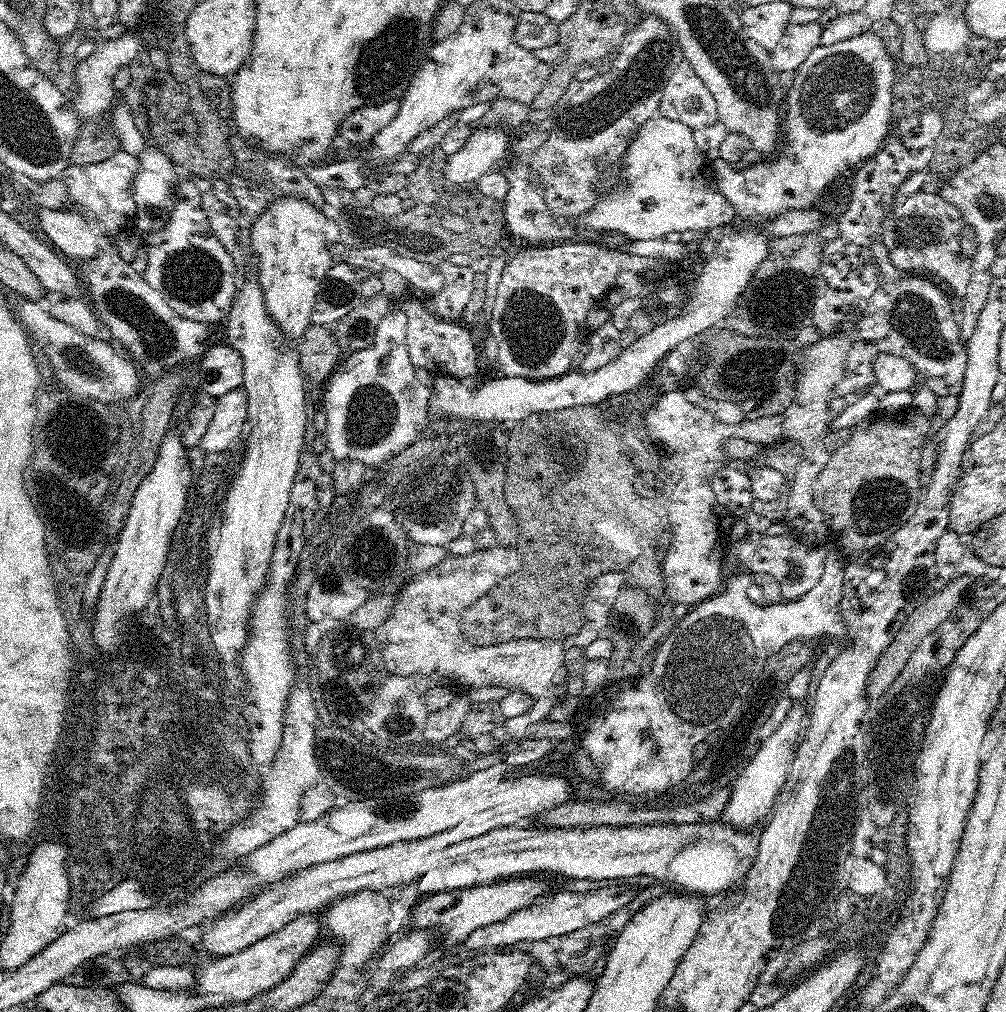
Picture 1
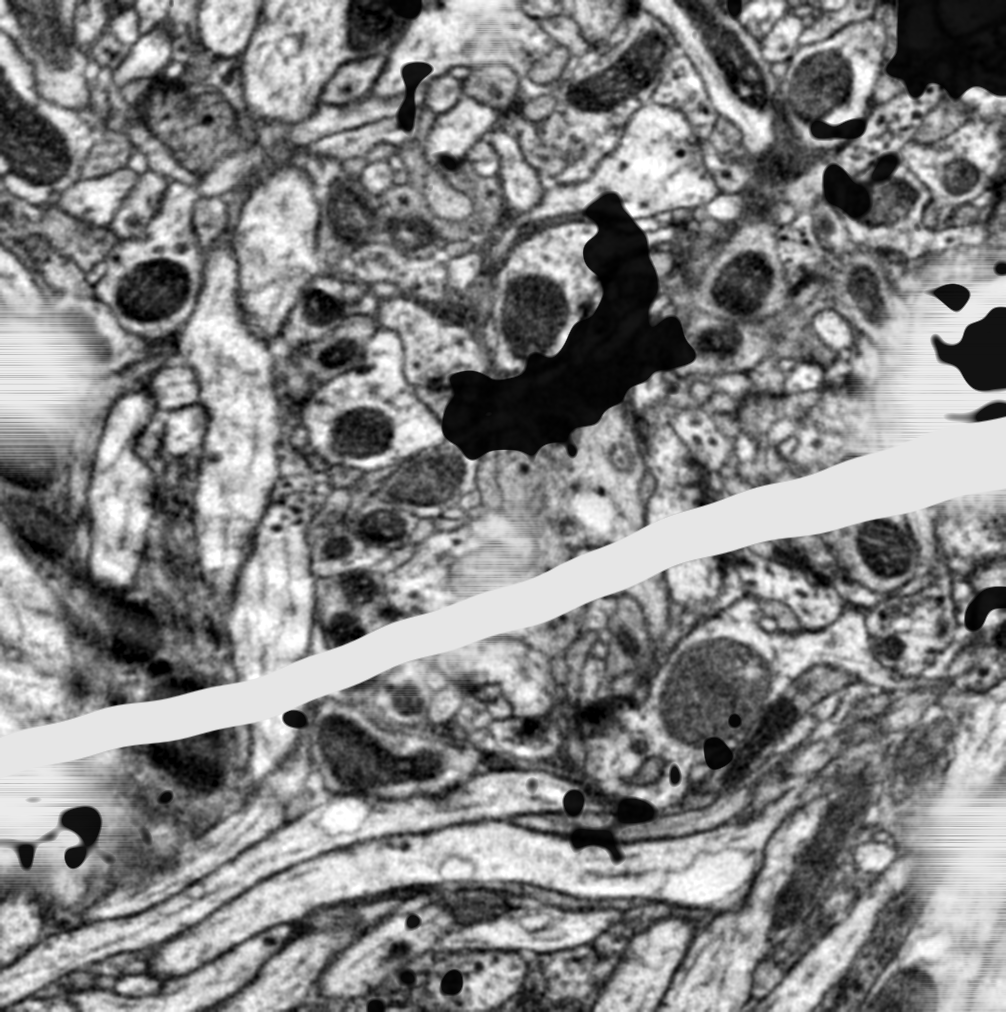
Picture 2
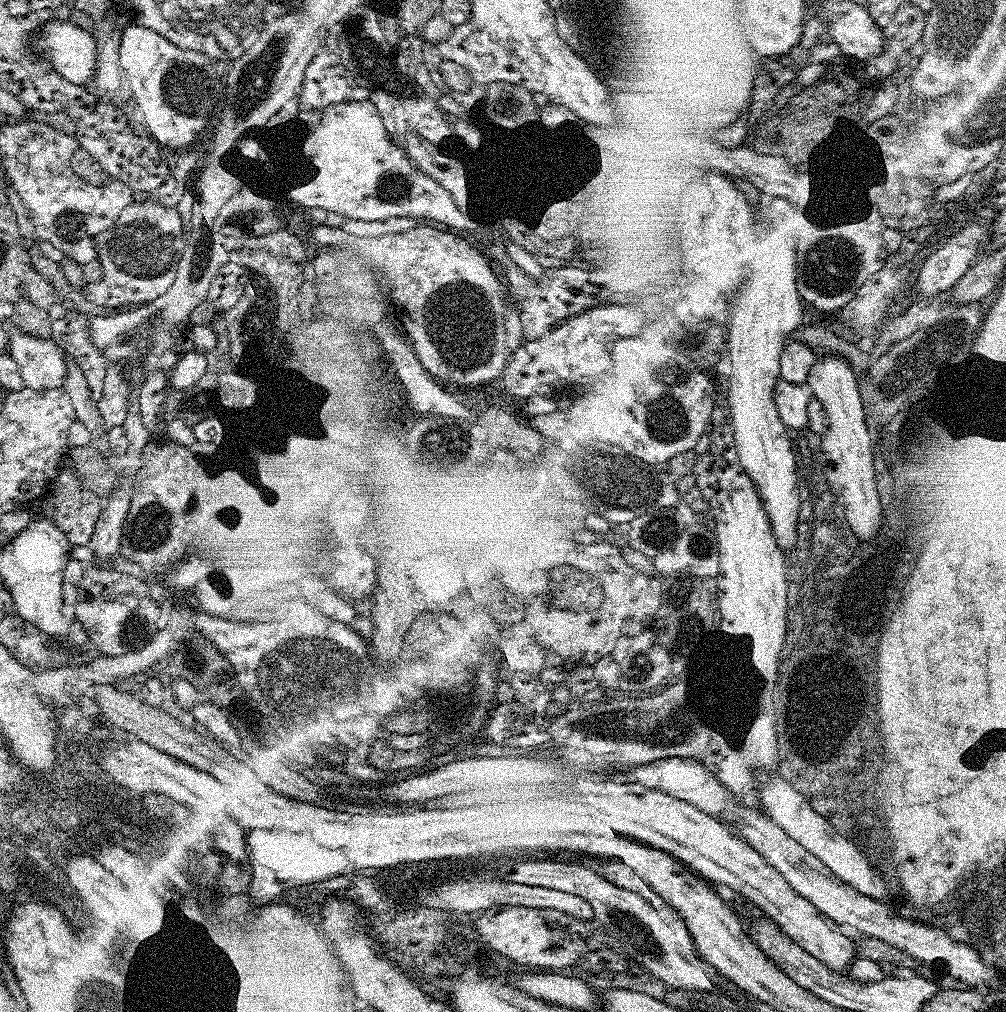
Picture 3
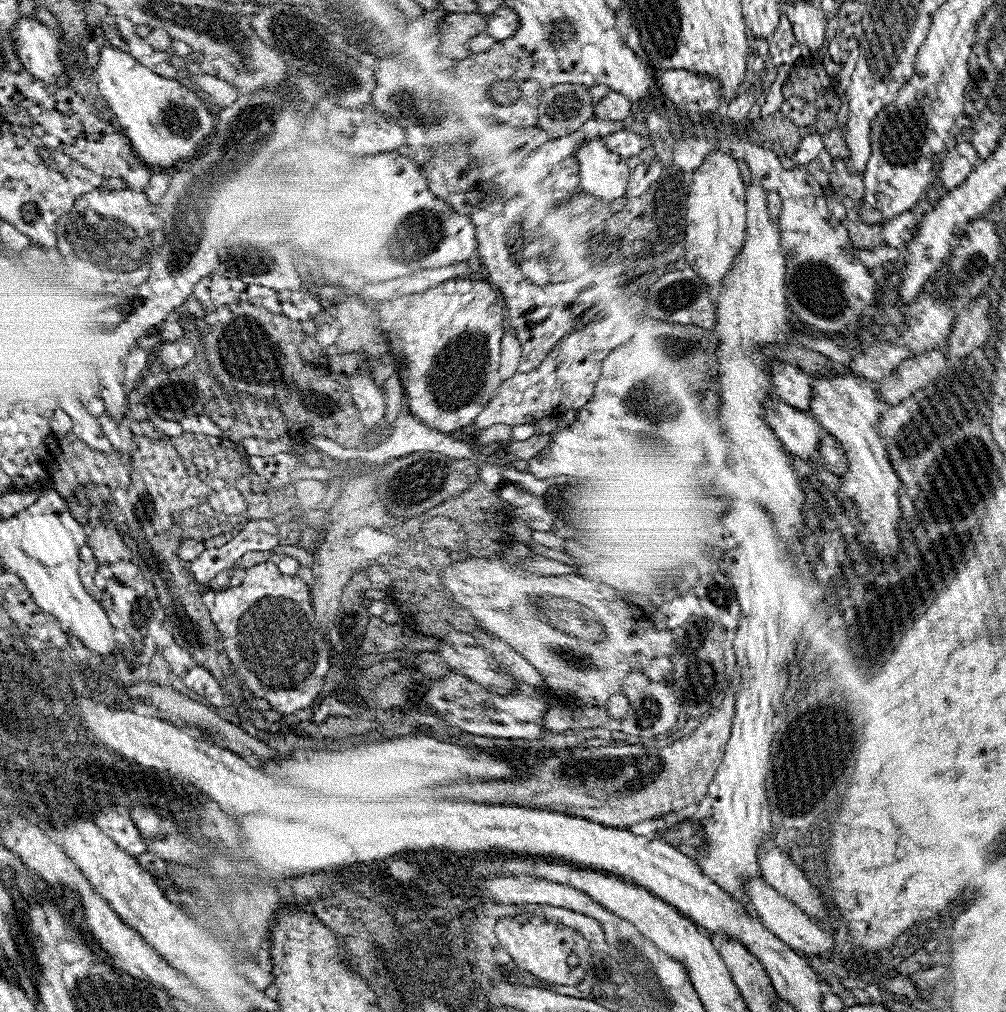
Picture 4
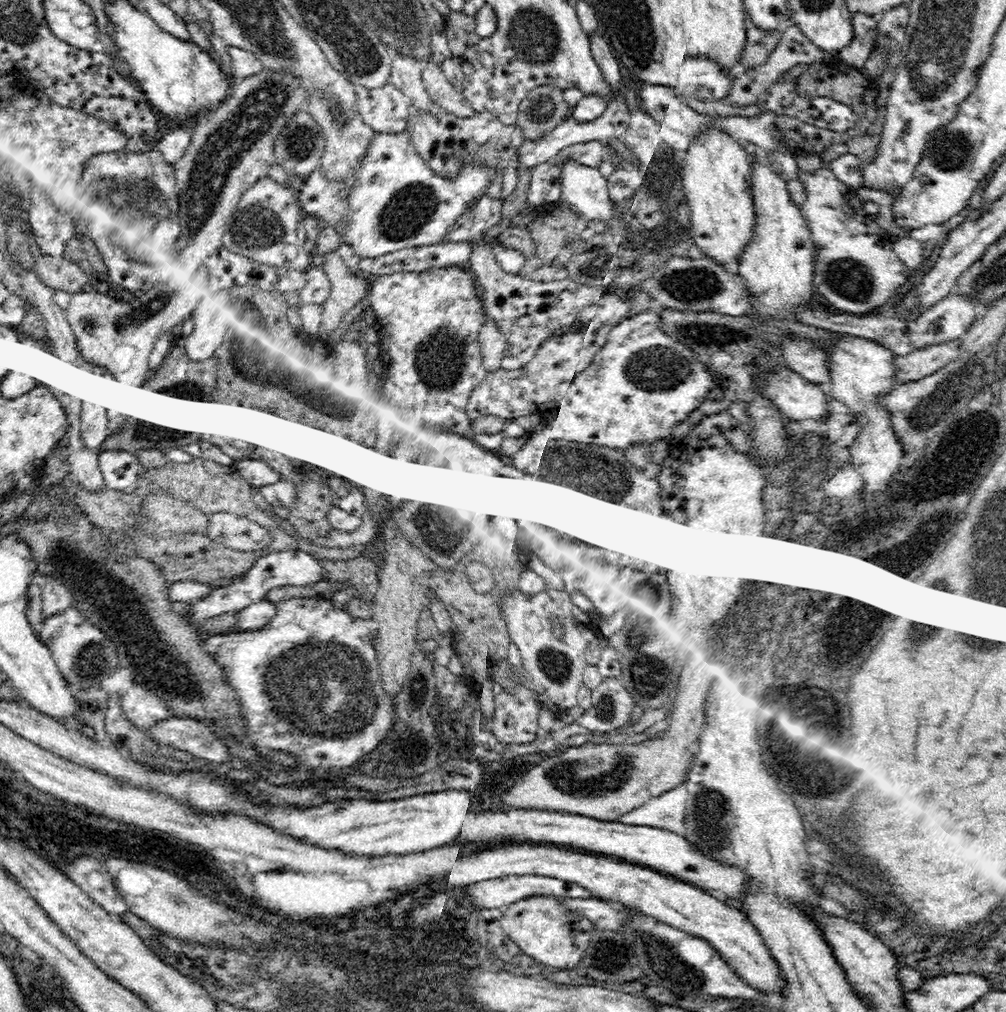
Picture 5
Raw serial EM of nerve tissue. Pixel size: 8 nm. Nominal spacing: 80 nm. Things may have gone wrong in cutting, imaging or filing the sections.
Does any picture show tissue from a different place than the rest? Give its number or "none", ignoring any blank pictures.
none

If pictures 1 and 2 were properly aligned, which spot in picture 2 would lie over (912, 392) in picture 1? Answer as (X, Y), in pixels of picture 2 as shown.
(857, 358)

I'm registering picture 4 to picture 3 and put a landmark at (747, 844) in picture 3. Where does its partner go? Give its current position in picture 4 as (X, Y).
(733, 892)

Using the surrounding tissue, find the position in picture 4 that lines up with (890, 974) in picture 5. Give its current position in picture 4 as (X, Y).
(820, 1005)

